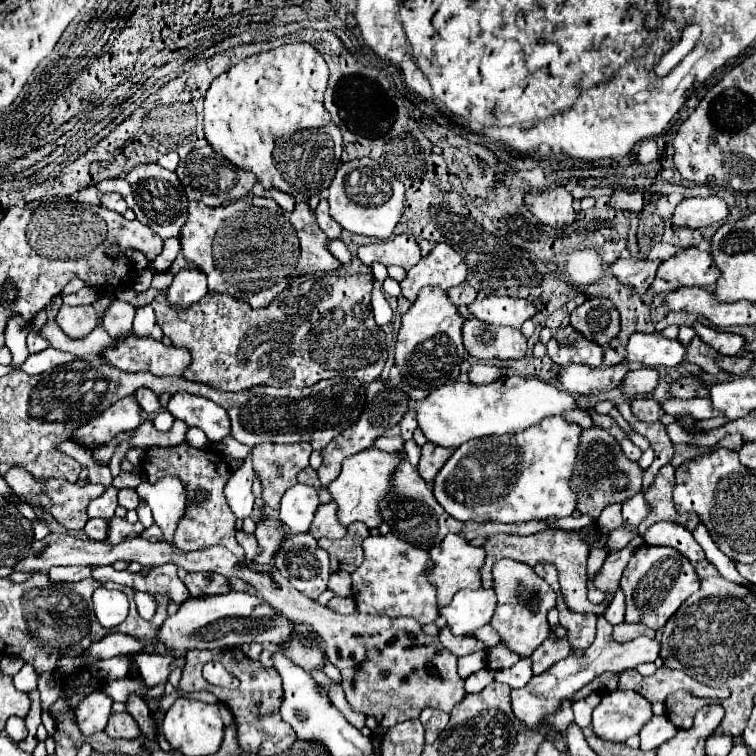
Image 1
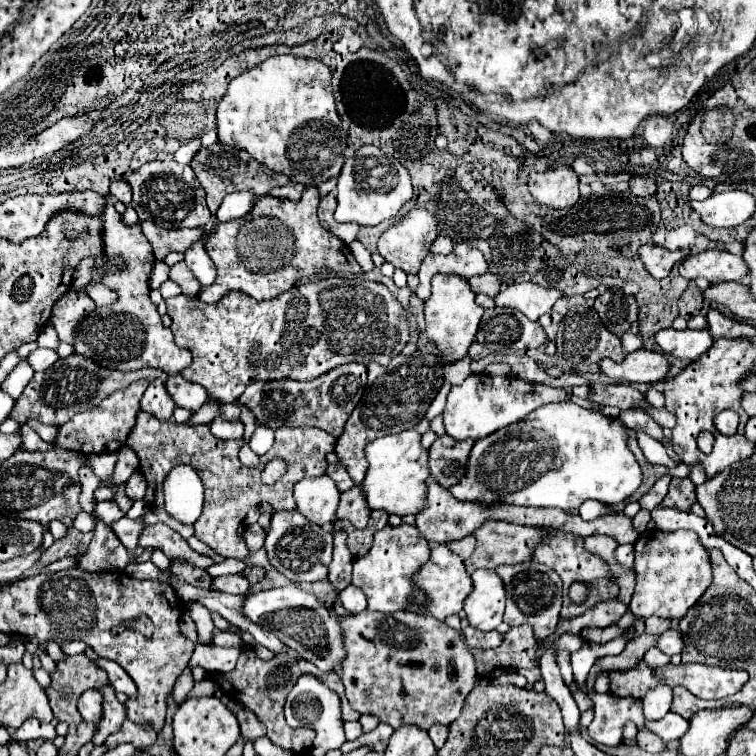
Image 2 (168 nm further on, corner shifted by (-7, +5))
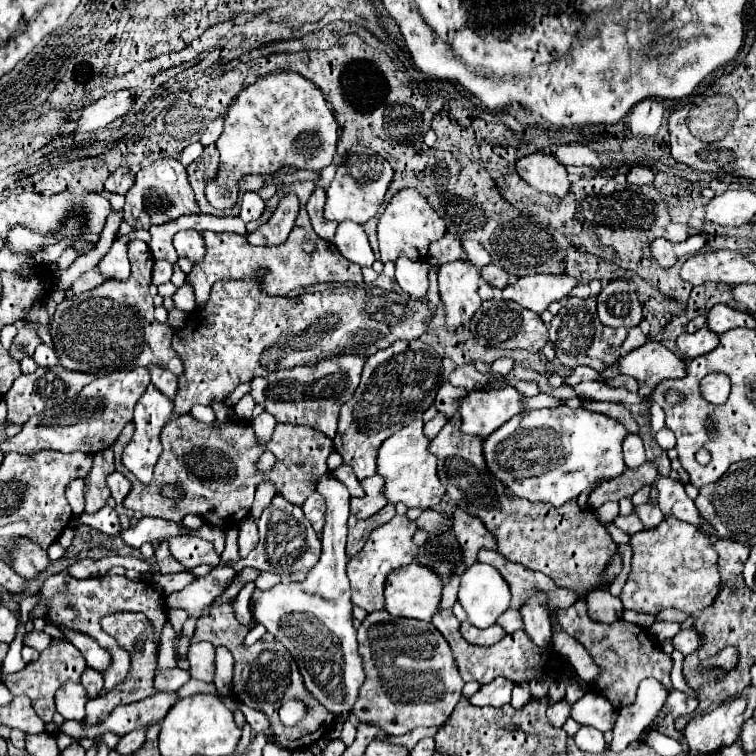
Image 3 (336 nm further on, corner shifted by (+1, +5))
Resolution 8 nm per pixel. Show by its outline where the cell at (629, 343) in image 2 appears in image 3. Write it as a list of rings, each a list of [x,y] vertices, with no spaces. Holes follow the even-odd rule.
[[[633,327],[633,329],[629,331],[629,337],[627,337],[625,343],[623,343],[623,353],[629,353],[629,351],[633,351],[635,347],[645,345],[645,341],[647,341],[647,337],[643,335],[643,331],[641,331],[639,327]]]

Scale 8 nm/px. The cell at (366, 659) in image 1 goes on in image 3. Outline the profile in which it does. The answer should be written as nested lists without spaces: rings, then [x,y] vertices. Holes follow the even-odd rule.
[[[403,617],[377,625],[363,623],[357,639],[367,673],[353,707],[357,721],[375,723],[387,735],[405,735],[415,727],[439,727],[451,717],[465,683],[455,667],[449,643],[433,623]]]

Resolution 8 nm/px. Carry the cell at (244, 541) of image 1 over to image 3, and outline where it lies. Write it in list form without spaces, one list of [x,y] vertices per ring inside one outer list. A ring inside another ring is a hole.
[[[247,517],[239,529],[239,555],[241,555],[241,559],[247,557],[257,547],[257,541],[259,541],[257,523],[253,517]]]

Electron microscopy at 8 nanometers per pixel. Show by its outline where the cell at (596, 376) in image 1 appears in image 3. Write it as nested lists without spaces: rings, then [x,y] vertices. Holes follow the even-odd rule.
[[[647,341],[643,347],[633,349],[629,355],[619,359],[619,371],[639,381],[638,394],[647,401],[655,385],[663,379],[685,377],[685,359],[659,341]]]

